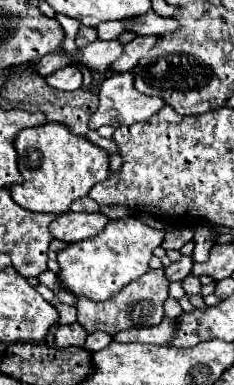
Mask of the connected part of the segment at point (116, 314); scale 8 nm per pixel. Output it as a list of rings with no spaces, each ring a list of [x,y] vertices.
[[[149,269],[145,275],[141,275],[135,283],[129,283],[115,295],[115,299],[107,299],[107,303],[91,303],[91,299],[79,299],[77,301],[77,321],[87,329],[87,333],[93,331],[105,331],[111,337],[119,331],[125,331],[129,327],[151,327],[161,323],[163,319],[163,303],[169,297],[169,281],[165,277],[163,269]]]

